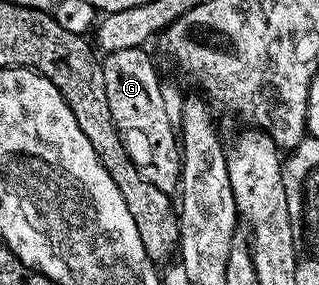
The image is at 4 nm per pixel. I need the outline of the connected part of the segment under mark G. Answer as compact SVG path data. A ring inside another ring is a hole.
M146 48L125 49L123 51L113 51L102 58L103 74L105 75L105 91L109 99L109 111L113 111L115 126L119 129L121 139L127 148L129 159L141 171L153 187L165 191L168 195L174 194L178 190L181 180L181 145L177 140L176 126L169 119L167 108L163 102L163 85L159 77L155 74L155 65L151 62L151 57L147 54Z

